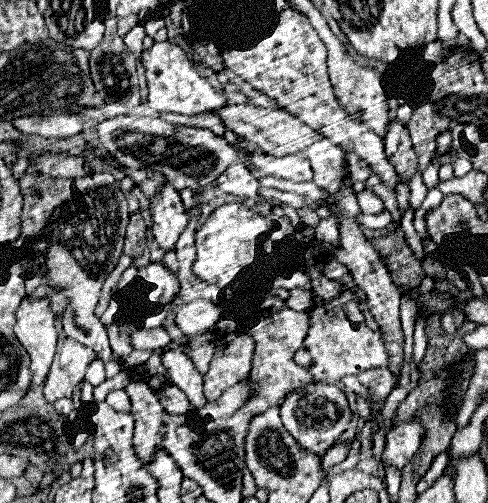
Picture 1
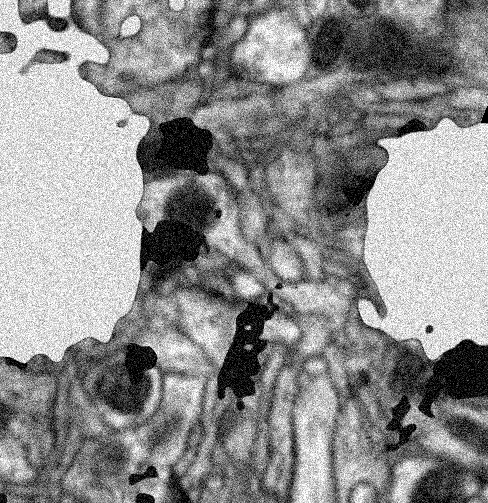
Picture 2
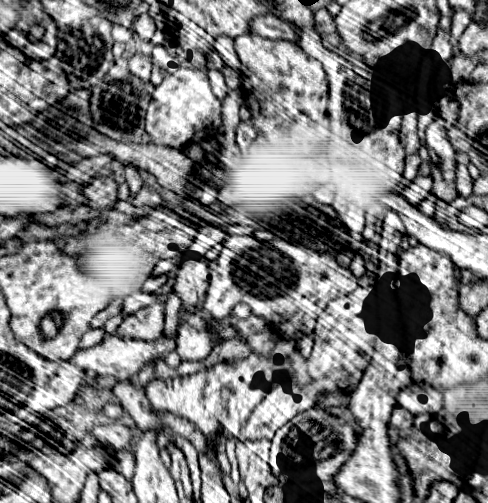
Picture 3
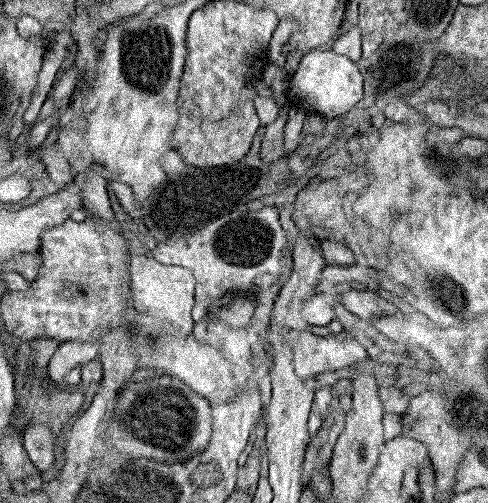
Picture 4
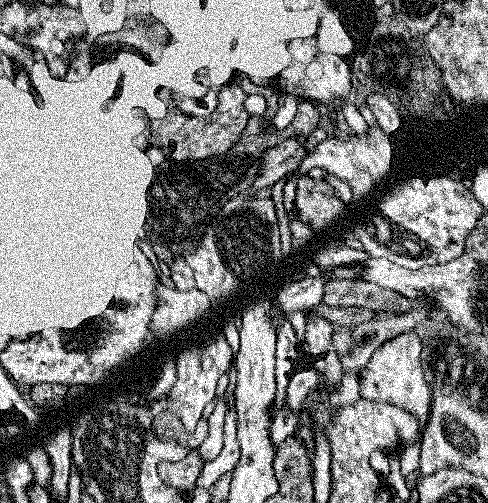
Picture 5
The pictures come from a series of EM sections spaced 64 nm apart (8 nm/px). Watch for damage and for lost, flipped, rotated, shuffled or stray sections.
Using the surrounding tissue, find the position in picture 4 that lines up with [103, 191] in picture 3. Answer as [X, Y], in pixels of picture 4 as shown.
[398, 145]

